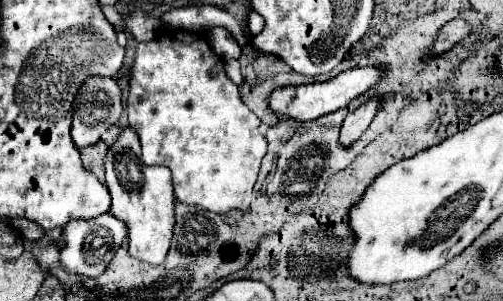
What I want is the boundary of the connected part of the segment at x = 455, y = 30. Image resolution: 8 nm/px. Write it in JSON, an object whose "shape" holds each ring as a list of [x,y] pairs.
{"shape":[[[453,19],[449,21],[441,33],[439,33],[439,39],[435,41],[433,45],[433,51],[437,55],[441,53],[447,53],[451,47],[455,47],[459,41],[463,41],[467,35],[471,35],[471,25],[465,23],[465,19]]]}

